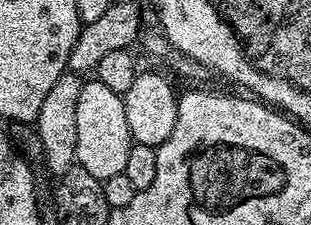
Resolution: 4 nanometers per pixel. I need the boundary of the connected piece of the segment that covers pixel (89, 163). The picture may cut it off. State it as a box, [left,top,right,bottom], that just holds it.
[75,80,132,180]

